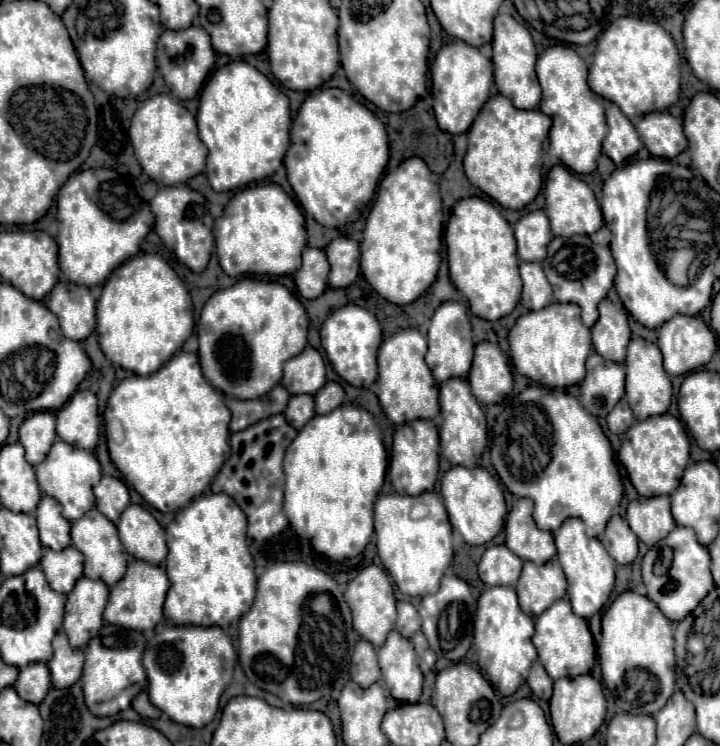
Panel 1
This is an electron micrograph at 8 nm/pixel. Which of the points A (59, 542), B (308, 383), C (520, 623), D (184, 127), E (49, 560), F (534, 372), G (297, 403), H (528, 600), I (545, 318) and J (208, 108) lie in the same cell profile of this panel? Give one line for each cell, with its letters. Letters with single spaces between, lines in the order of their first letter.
A
B
C
D
E
F I
G
H
J

